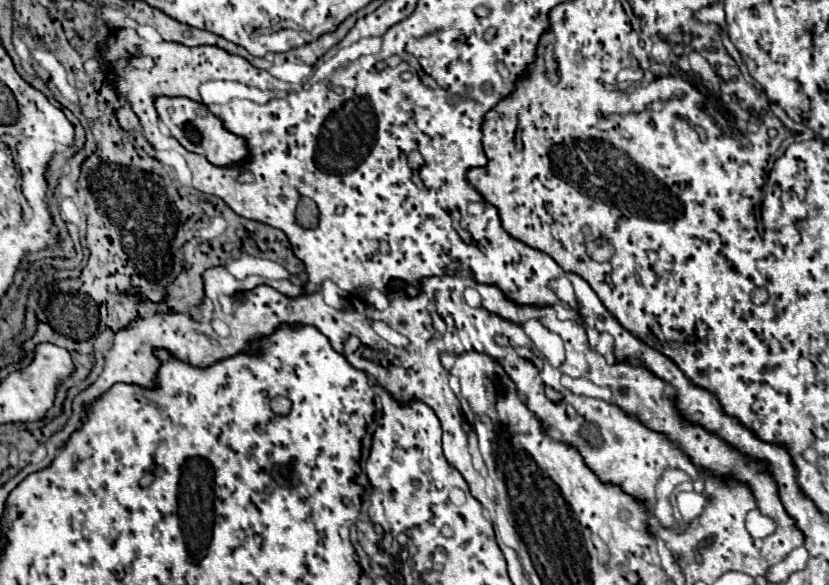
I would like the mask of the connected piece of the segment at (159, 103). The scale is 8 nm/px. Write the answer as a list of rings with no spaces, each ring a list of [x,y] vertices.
[[[156,97],[154,99],[154,107],[156,113],[160,117],[160,121],[170,129],[170,135],[176,137],[188,151],[206,155],[212,163],[216,165],[242,165],[244,159],[248,157],[248,149],[244,145],[244,139],[228,133],[222,123],[198,101],[192,101],[188,97]]]

